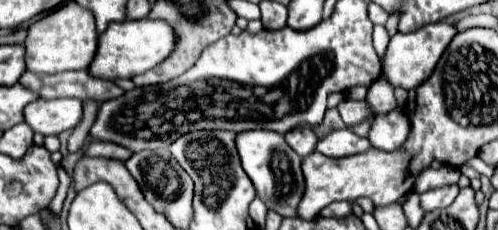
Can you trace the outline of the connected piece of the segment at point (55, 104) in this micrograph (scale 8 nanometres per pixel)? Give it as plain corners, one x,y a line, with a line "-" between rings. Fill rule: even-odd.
37,98
25,106
25,122
39,134
61,134
81,120
83,108
77,98

